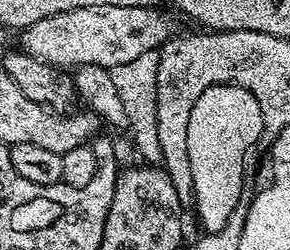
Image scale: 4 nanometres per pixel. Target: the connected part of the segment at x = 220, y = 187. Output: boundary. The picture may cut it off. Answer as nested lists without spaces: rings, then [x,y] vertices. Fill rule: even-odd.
[[[221,82],[218,86],[210,86],[194,102],[194,110],[190,110],[190,126],[186,126],[186,150],[190,158],[190,175],[192,176],[192,199],[196,216],[200,219],[203,231],[208,234],[219,234],[229,227],[232,215],[240,204],[240,195],[244,192],[244,159],[248,151],[256,144],[259,136],[263,137],[264,119],[262,106],[258,106],[258,98],[250,90],[231,82]]]

